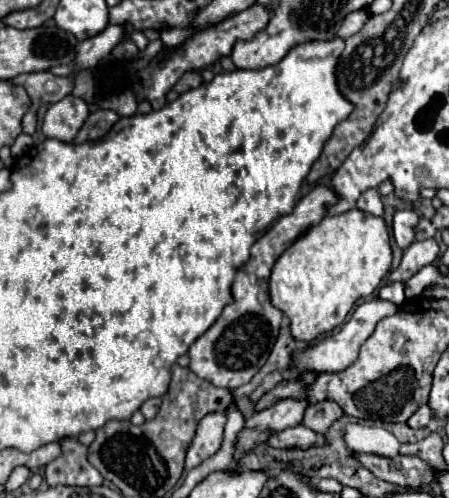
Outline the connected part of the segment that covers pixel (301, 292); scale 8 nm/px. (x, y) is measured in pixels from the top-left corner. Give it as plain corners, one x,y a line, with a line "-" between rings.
359,208
323,220
297,238
275,262
269,278
269,294
275,308
291,320
291,334
311,342
319,334
343,324
361,296
371,296
391,270
389,230
381,216

